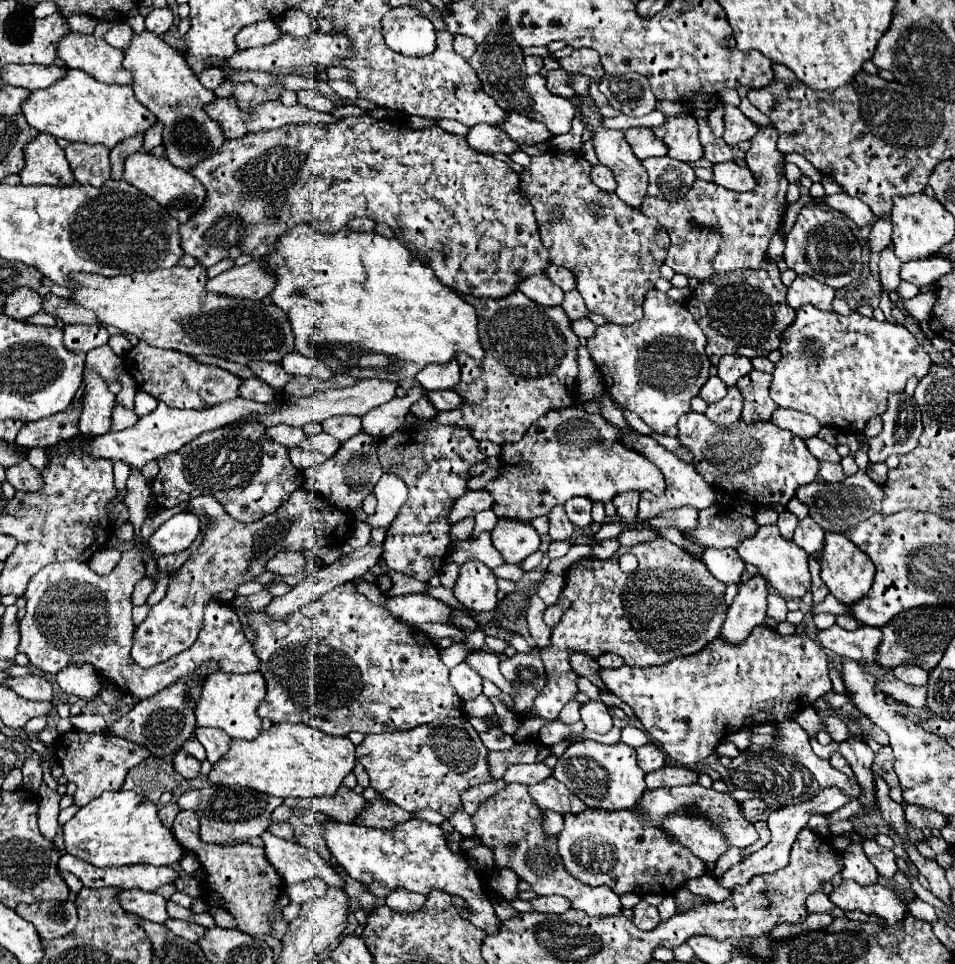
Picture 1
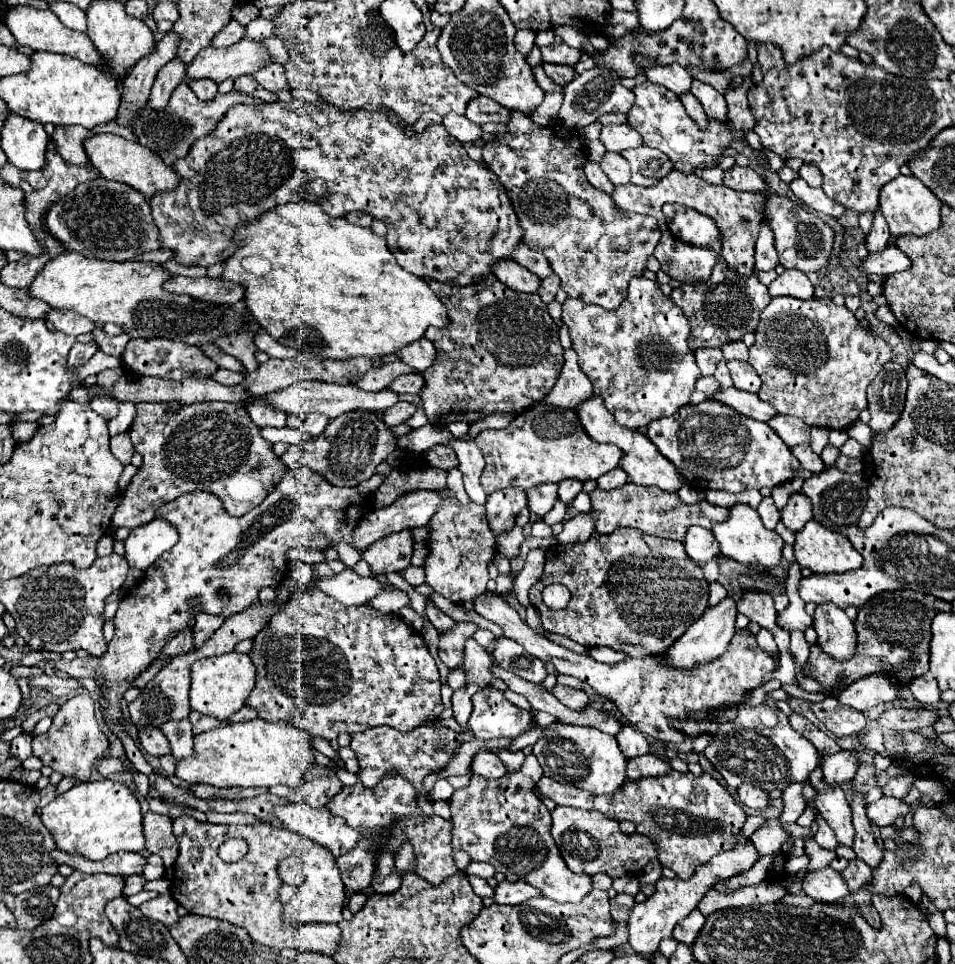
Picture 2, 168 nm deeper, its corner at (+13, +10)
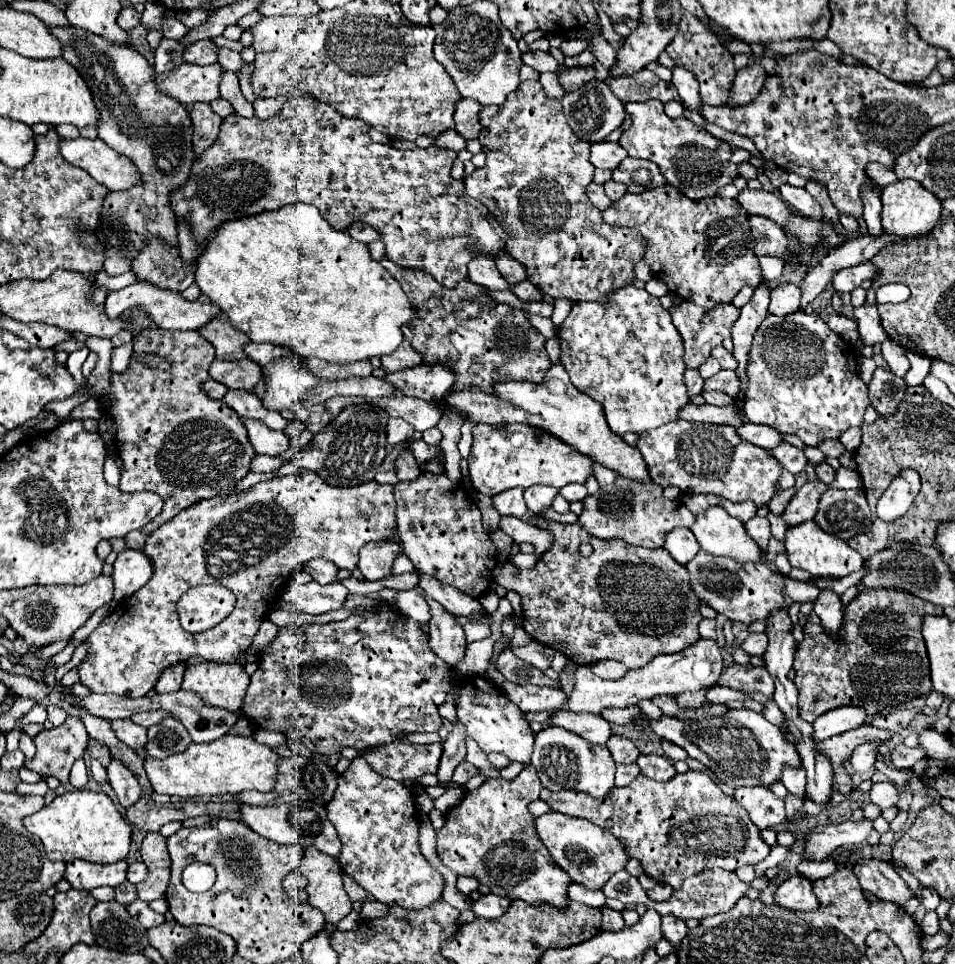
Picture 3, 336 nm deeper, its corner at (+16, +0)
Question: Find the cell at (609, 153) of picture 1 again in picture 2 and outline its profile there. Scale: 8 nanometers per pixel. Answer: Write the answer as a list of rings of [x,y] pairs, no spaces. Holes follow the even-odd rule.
[[[605,153],[601,159],[601,169],[613,181],[615,185],[625,185],[631,179],[631,171],[627,165],[627,159],[623,159],[619,153]]]

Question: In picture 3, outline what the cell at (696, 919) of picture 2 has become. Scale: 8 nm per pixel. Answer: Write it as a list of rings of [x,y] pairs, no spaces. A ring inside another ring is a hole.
[[[664,915],[662,917],[662,931],[664,931],[664,937],[672,945],[680,945],[680,941],[688,933],[688,927],[686,927],[686,923],[682,919],[676,919],[674,915]]]

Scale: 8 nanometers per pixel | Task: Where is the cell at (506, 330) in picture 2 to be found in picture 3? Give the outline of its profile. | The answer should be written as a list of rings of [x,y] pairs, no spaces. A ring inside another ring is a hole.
[[[382,259],[380,265],[400,283],[402,291],[408,295],[408,301],[412,307],[416,307],[416,315],[404,325],[404,337],[412,343],[412,347],[422,355],[424,363],[444,363],[450,365],[456,373],[456,383],[454,389],[464,389],[464,387],[480,387],[482,391],[492,391],[492,387],[500,381],[530,381],[530,383],[542,383],[550,361],[544,349],[544,335],[540,335],[538,329],[530,325],[530,321],[524,317],[520,309],[514,309],[510,305],[494,303],[480,285],[470,283],[470,281],[460,281],[456,287],[448,289],[432,275],[420,271],[420,269],[410,269],[410,267],[400,267],[392,263],[390,259]]]

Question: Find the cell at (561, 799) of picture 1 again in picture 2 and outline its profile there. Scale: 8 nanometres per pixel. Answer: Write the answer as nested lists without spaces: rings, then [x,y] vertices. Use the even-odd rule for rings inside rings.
[[[671,771],[661,777],[627,781],[623,789],[619,789],[619,793],[613,793],[611,797],[593,795],[569,783],[561,785],[547,775],[537,781],[535,789],[545,799],[553,799],[557,805],[595,809],[615,821],[633,821],[637,825],[637,833],[643,833],[659,843],[659,863],[673,869],[679,879],[691,877],[699,863],[709,861],[717,853],[733,849],[735,843],[749,841],[739,837],[739,829],[747,819],[741,805],[721,783],[717,783],[717,779],[707,773],[697,777],[693,773]]]

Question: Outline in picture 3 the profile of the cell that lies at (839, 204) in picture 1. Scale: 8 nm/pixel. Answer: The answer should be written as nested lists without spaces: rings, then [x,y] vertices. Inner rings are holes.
[[[788,183],[780,185],[780,195],[782,199],[794,207],[800,215],[804,217],[814,217],[814,219],[822,219],[822,209],[820,205],[812,199],[812,195],[806,191],[806,189],[800,189],[800,187],[792,187]]]

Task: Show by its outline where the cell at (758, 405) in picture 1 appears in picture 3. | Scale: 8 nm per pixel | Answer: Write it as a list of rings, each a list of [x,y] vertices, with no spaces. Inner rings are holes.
[[[720,369],[712,379],[704,381],[702,393],[704,391],[724,391],[730,397],[736,397],[738,389],[740,389],[740,381],[738,381],[736,373],[730,369]]]

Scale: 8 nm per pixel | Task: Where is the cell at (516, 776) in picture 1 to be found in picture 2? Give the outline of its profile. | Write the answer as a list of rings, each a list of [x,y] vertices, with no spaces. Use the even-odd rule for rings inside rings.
[[[481,751],[475,755],[473,759],[473,773],[487,777],[487,779],[495,779],[495,777],[503,777],[507,775],[507,767],[501,763],[501,759],[495,753],[489,751]]]

